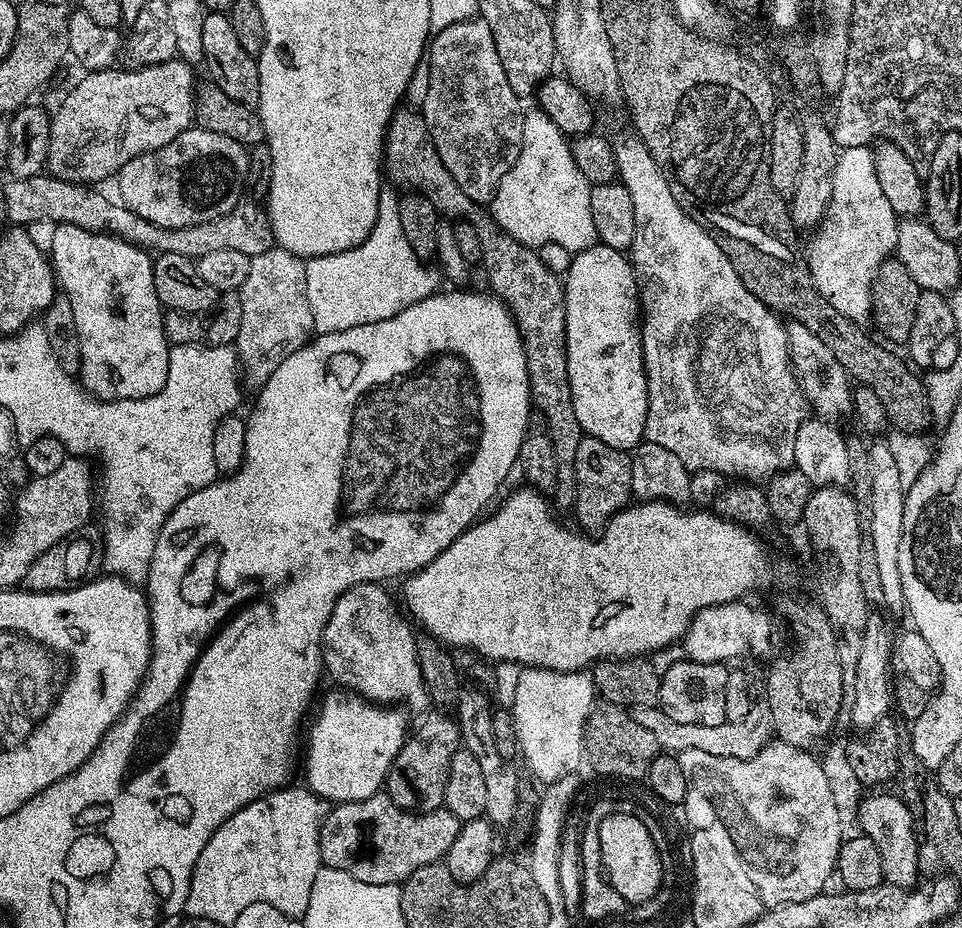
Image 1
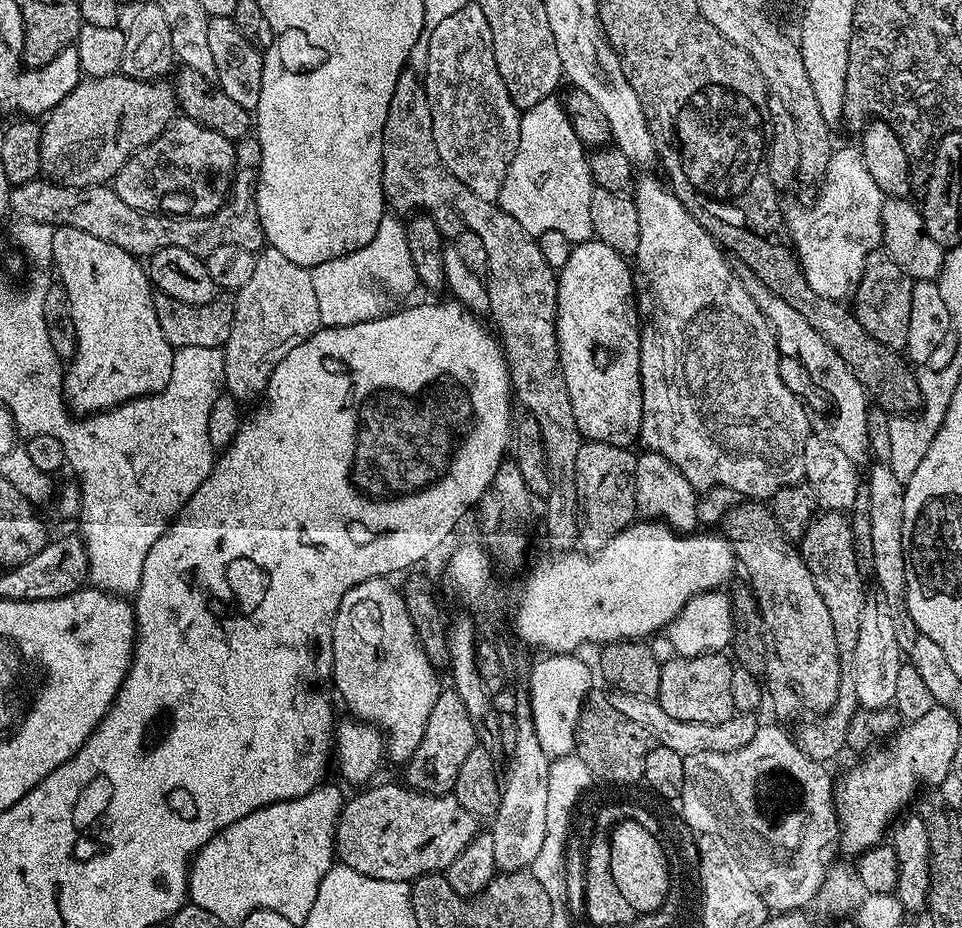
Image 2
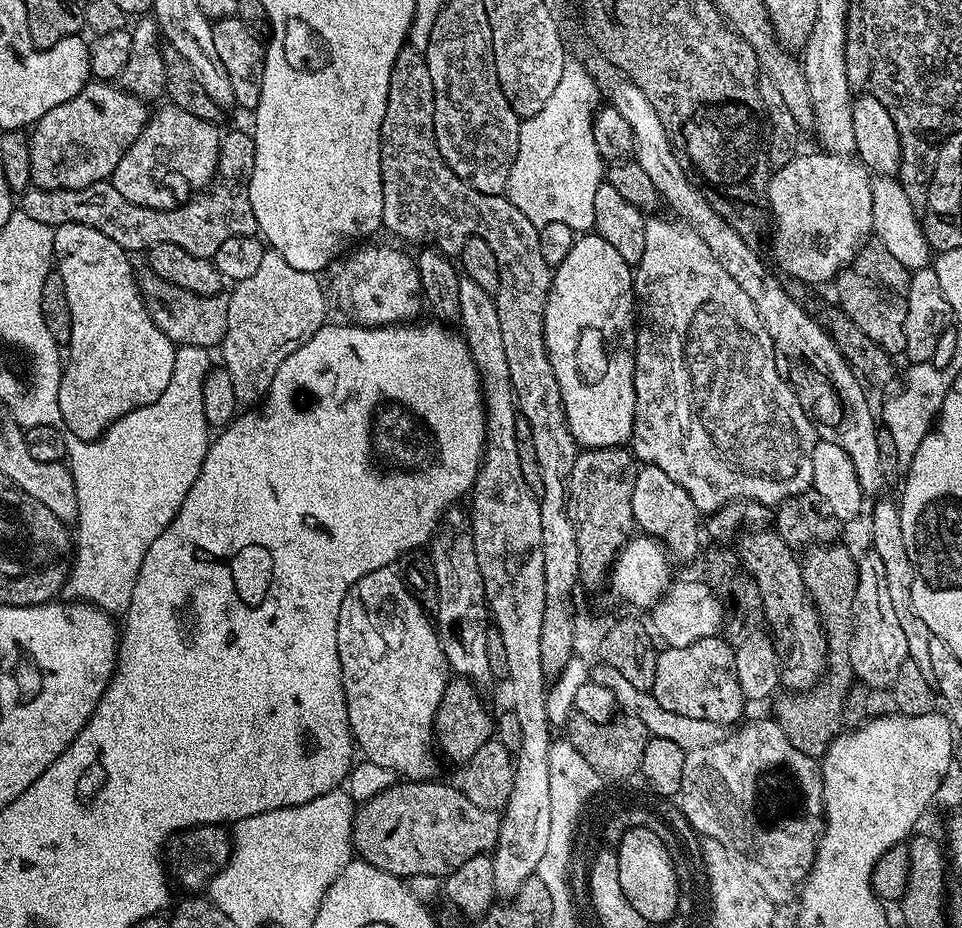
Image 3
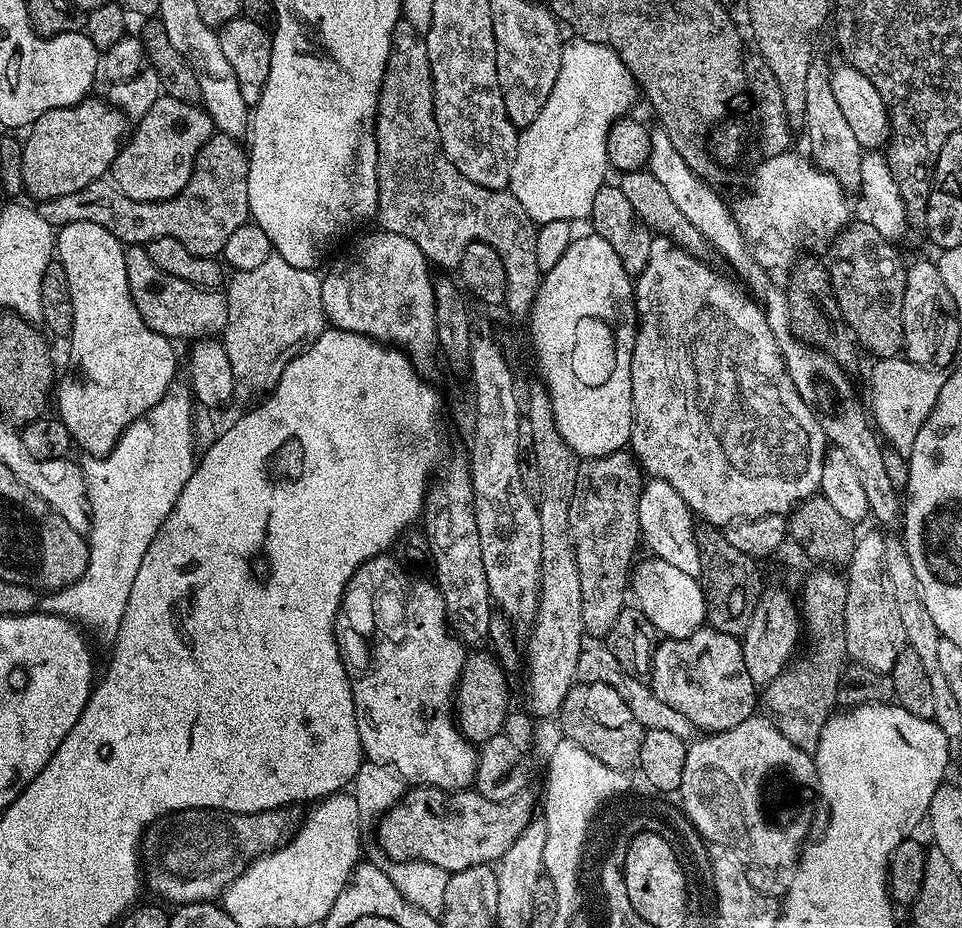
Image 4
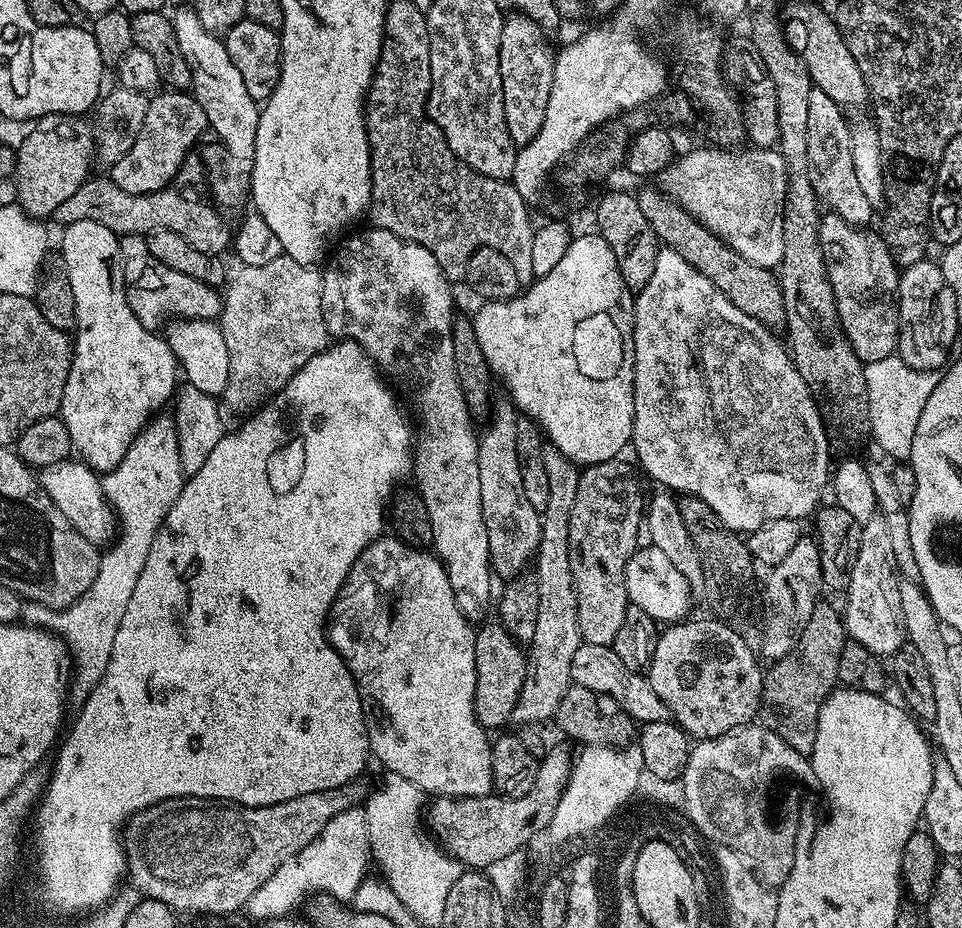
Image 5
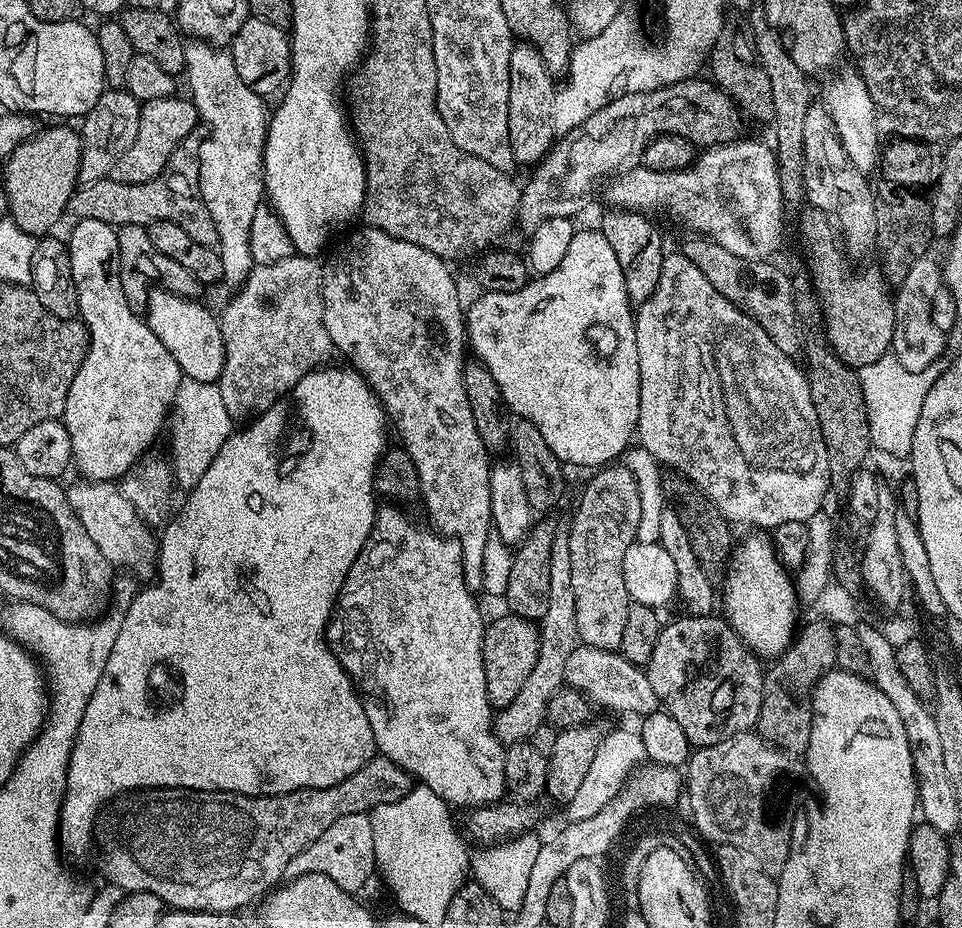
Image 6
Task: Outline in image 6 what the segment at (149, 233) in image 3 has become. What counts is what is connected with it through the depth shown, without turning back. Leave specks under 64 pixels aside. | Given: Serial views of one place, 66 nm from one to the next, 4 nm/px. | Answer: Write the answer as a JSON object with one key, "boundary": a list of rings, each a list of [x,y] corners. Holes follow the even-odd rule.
{"boundary":[[[197,126],[181,140],[164,171],[151,178],[140,178],[135,182],[124,178],[105,178],[98,182],[80,184],[70,198],[68,212],[74,214],[76,220],[94,218],[94,222],[106,222],[113,226],[147,226],[154,222],[174,222],[182,226],[182,230],[186,230],[186,234],[190,234],[194,242],[216,248],[218,230],[200,193],[200,141],[205,135],[205,129]]]}

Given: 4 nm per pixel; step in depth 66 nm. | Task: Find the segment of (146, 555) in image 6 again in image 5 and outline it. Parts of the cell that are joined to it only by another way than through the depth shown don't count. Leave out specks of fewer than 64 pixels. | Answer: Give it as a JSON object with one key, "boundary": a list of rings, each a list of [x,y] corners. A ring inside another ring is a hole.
{"boundary":[[[69,458],[54,466],[41,468],[38,479],[46,490],[46,494],[50,494],[50,502],[54,502],[54,506],[58,506],[62,514],[66,514],[66,522],[70,522],[70,526],[74,526],[74,530],[78,530],[82,538],[86,538],[97,546],[104,546],[117,535],[118,517],[104,496],[101,477],[93,472],[83,460]]]}

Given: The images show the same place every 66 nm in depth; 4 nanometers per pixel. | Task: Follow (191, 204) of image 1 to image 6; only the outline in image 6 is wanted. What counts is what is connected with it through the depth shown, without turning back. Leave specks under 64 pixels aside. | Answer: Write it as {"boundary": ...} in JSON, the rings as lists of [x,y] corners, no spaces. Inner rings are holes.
{"boundary":[[[177,94],[157,100],[143,101],[140,121],[138,122],[138,138],[134,138],[134,146],[130,146],[130,150],[126,154],[122,154],[118,165],[121,177],[148,178],[153,173],[163,172],[181,140],[190,135],[201,123],[198,110],[192,105],[191,99],[184,97],[183,100],[182,96]],[[152,156],[156,156],[156,161],[153,164]]]}

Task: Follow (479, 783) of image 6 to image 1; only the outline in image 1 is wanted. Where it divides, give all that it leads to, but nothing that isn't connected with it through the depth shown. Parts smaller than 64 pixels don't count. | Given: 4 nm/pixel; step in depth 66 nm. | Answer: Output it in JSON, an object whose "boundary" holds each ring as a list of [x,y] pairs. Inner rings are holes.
{"boundary":[[[356,584],[340,595],[330,614],[330,620],[326,622],[324,666],[327,675],[332,675],[340,683],[337,685],[349,693],[363,696],[381,706],[403,706],[405,709],[413,708],[414,711],[423,713],[429,707],[430,699],[416,653],[418,636],[417,633],[412,633],[407,619],[404,621],[396,617],[392,600],[384,588],[387,587],[380,584]]]}

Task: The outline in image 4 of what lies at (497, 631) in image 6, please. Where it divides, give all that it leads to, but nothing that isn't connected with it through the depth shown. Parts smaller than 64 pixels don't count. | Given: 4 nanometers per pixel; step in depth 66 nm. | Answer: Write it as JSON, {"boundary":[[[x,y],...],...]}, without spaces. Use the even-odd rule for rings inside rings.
{"boundary":[[[472,650],[467,653],[454,697],[454,719],[460,734],[476,746],[485,744],[490,738],[503,733],[504,720],[510,711],[508,680],[504,677],[506,669],[491,651],[480,651],[484,650]]]}

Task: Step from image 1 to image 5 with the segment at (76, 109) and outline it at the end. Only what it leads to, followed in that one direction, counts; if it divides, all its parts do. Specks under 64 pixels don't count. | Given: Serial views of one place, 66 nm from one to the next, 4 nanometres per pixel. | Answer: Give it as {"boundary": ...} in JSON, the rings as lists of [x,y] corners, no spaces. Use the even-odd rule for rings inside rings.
{"boundary":[[[59,112],[42,116],[31,125],[32,128],[24,136],[24,141],[16,148],[16,199],[28,216],[37,218],[55,217],[58,206],[66,202],[66,198],[74,195],[74,190],[82,186],[90,178],[88,172],[94,168],[94,153],[96,150],[96,138],[94,128],[88,124],[83,115],[72,116],[68,112]]]}

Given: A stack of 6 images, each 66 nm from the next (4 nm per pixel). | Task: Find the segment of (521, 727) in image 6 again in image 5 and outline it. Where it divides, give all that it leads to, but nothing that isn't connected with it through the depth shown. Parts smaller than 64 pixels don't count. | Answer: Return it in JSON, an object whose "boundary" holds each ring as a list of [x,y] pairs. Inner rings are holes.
{"boundary":[[[545,443],[541,447],[540,453],[542,454],[542,466],[546,466],[546,482],[550,482],[550,496],[546,498],[546,506],[540,517],[541,536],[534,555],[534,567],[536,566],[534,585],[538,596],[537,629],[530,639],[532,649],[529,647],[526,652],[528,658],[526,678],[522,682],[518,702],[512,711],[512,720],[517,725],[540,724],[560,712],[558,702],[563,701],[566,690],[573,685],[570,666],[574,659],[574,650],[578,650],[578,646],[582,642],[578,626],[578,598],[574,578],[570,574],[570,510],[574,510],[574,494],[578,494],[581,469],[573,460],[563,456],[553,444]]]}

